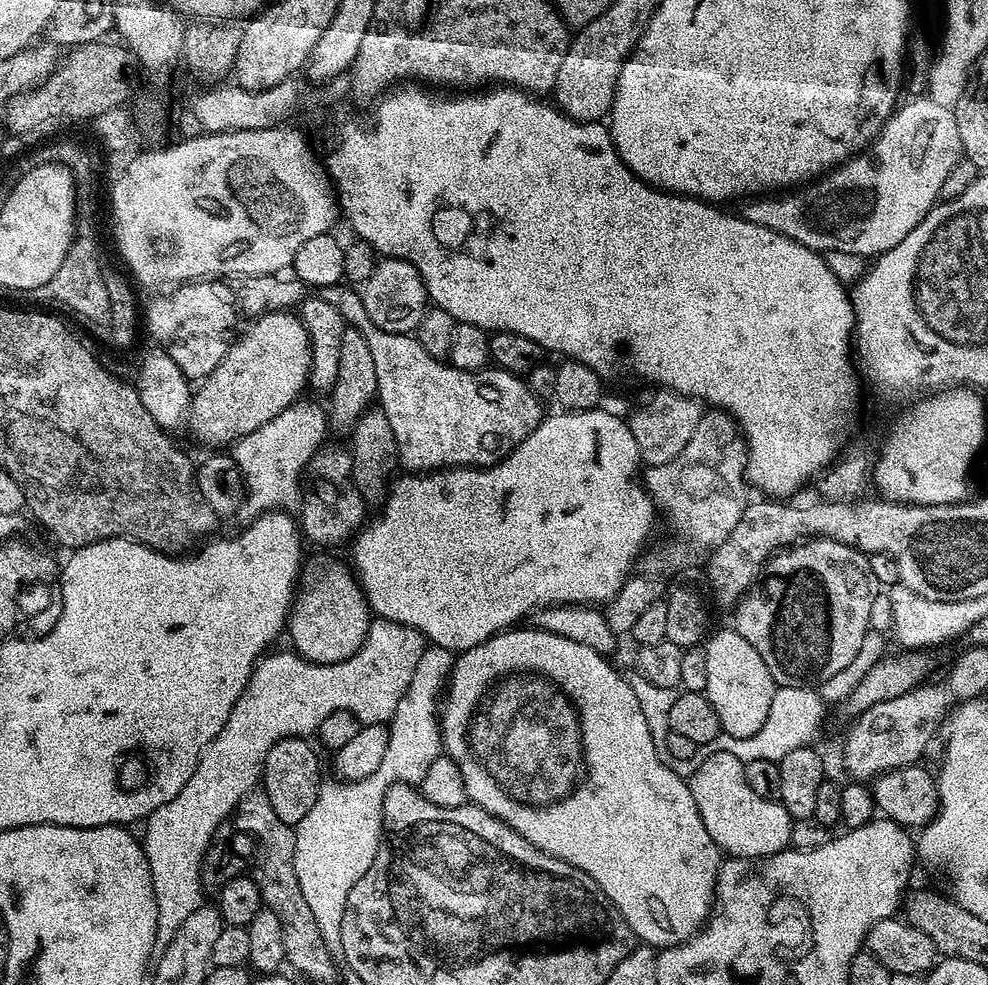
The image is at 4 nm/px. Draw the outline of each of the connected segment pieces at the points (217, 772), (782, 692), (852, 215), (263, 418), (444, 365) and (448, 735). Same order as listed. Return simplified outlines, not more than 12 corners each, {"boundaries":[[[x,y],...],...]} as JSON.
{"boundaries":[[[373,619],[361,648],[252,669],[190,782],[143,825],[164,955],[202,907],[206,850],[264,759],[334,710],[385,725],[425,647]],[[777,687],[750,738],[721,734],[701,757],[779,762],[815,745],[826,705],[815,687]],[[897,107],[863,152],[745,203],[821,254],[875,258],[936,207],[955,111]],[[295,311],[251,321],[192,397],[188,424],[231,446],[310,384]],[[347,283],[401,469],[491,466],[540,424],[527,379],[379,328]],[[459,653],[465,797],[689,940],[722,853],[609,657]]]}

